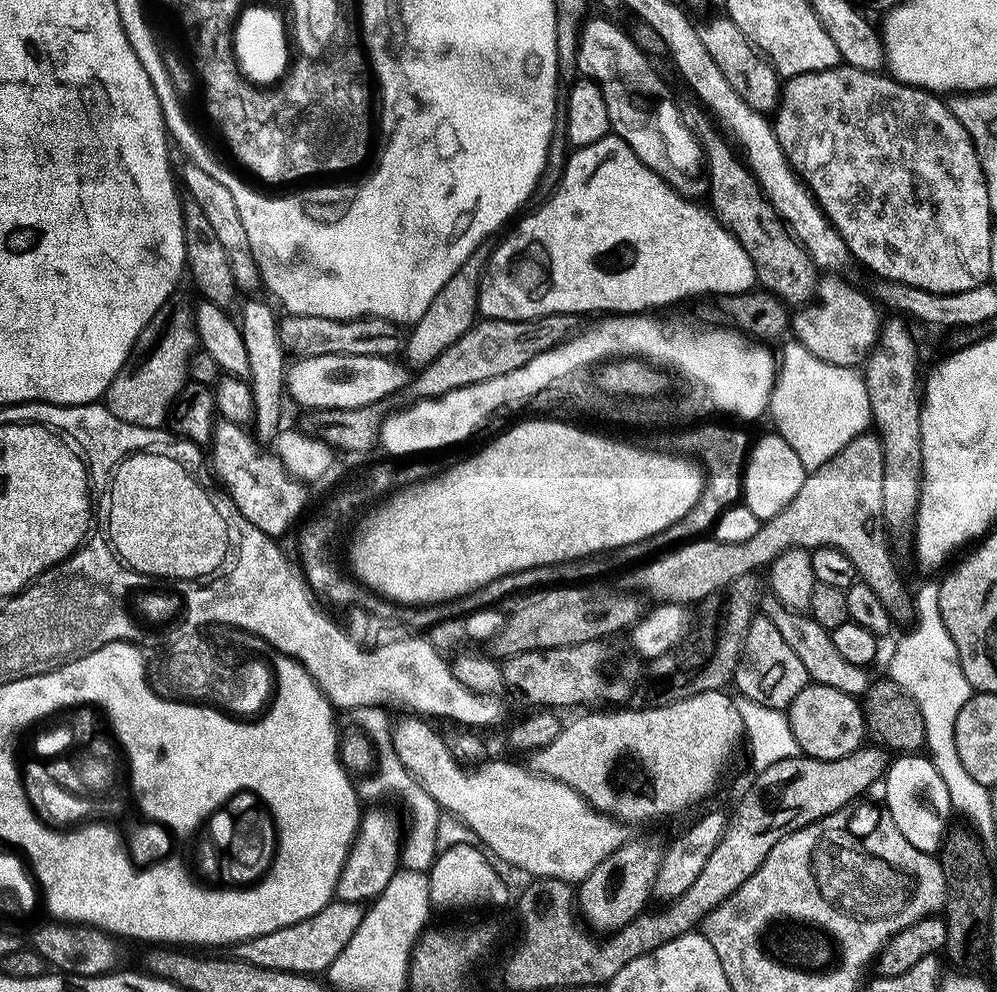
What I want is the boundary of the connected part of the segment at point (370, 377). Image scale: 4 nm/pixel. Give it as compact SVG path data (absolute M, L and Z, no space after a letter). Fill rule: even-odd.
M328 355L299 359L287 371L286 392L300 406L312 412L368 408L372 404L407 391L413 381L411 369L396 360L359 357L358 355Z

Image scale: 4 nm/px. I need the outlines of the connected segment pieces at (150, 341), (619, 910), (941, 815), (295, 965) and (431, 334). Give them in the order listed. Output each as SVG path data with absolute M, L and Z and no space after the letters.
M180 294L164 304L160 313L145 326L136 343L136 351L124 363L118 378L114 378L114 382L108 387L106 407L112 411L114 418L122 418L122 422L143 428L163 428L169 423L176 399L190 383L188 367L192 364L192 355L201 347L200 336L196 332L196 311L194 304Z
M629 839L604 862L578 888L578 912L583 923L593 933L611 934L622 930L643 916L654 896L658 870L666 851L656 840Z
M904 754L893 759L886 773L886 783L883 788L885 794L888 795L889 813L887 812L887 815L892 823L898 826L898 830L902 830L902 838L906 838L906 842L910 842L910 846L916 847L917 850L939 853L949 835L947 834L948 819L953 819L954 813L950 802L950 790L946 790L946 782L942 782L942 774L938 774L931 759L924 754Z
M334 900L315 915L314 918L303 920L294 926L284 927L275 931L274 934L262 935L258 939L245 940L231 949L231 957L235 960L244 961L256 967L262 967L271 971L290 972L300 975L320 976L326 974L338 960L338 955L346 950L358 927L364 921L365 909L358 904L342 903Z
M491 243L481 244L480 248L459 268L458 274L442 288L434 303L431 304L430 310L416 322L412 336L410 334L407 337L404 351L405 361L411 367L421 370L430 362L434 362L454 342L464 337L476 323L480 307L480 282L488 268L492 250Z

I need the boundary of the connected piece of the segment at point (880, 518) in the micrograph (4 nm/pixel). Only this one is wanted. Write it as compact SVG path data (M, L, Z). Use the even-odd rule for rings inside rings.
M865 434L857 437L837 457L831 458L821 469L809 472L802 490L798 490L798 498L778 514L778 518L767 521L758 530L755 538L750 542L744 542L738 546L726 546L719 544L714 538L697 538L683 546L677 547L671 552L665 552L663 556L645 564L639 570L633 571L632 584L649 601L657 605L683 604L693 606L700 604L707 596L723 593L738 578L759 573L759 568L771 569L772 564L783 552L791 548L803 548L815 550L817 548L833 548L842 550L850 562L854 562L854 570L857 577L878 594L883 606L889 612L890 619L897 625L911 625L914 620L914 604L910 599L910 588L904 585L903 580L896 572L896 566L892 562L892 550L888 546L889 529L884 522L884 446L879 435Z

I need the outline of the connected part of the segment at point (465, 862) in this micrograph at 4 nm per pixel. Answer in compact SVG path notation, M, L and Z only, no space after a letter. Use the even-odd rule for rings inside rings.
M476 844L456 846L437 855L428 877L433 905L437 909L456 912L459 908L504 908L508 903L512 904L514 896L512 898L507 882L496 873L495 866Z

